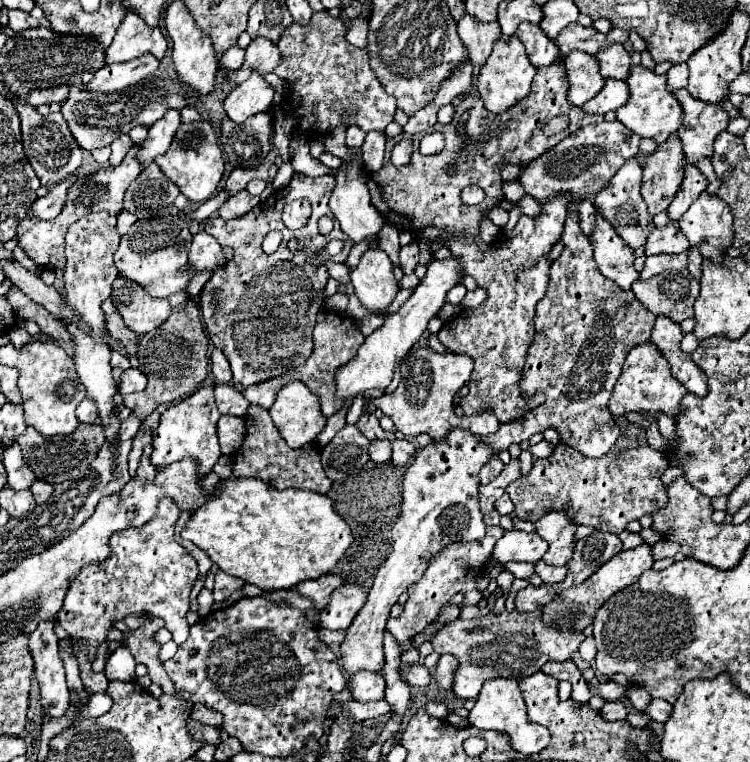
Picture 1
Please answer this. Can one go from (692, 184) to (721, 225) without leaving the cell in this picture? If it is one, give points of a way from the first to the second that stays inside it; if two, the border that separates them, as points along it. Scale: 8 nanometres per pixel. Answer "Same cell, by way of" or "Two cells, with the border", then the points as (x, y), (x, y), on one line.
Two cells, with the border (676, 222), (679, 217), (683, 216), (685, 211), (688, 211), (691, 203), (706, 190)

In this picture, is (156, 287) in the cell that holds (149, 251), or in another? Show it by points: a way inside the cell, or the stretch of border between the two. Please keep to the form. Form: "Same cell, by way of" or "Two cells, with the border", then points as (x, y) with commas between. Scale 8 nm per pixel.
Same cell, by way of (154, 269)

